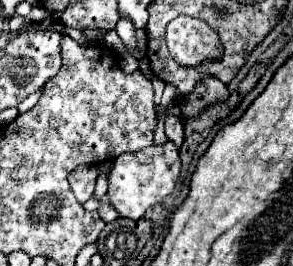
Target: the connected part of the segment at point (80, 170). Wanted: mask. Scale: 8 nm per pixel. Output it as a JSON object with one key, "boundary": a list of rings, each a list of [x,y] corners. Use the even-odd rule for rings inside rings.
{"boundary":[[[79,165],[75,171],[69,173],[69,183],[79,203],[85,203],[91,199],[95,189],[95,179],[97,179],[95,165]]]}

